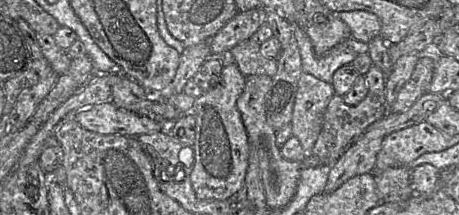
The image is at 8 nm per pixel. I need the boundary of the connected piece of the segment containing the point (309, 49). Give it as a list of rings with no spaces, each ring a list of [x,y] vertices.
[[[293,25],[294,39],[297,42],[302,70],[316,78],[331,83],[334,73],[342,66],[351,64],[360,54],[368,53],[368,43],[347,38],[332,47],[324,55],[318,56],[304,29]]]

